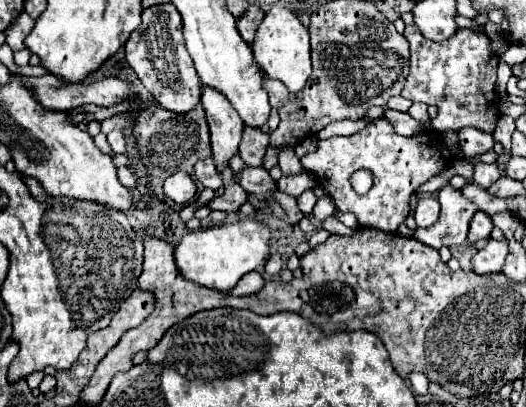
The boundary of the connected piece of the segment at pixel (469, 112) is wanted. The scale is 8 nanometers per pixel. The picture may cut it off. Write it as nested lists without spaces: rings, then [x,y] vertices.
[[[414,24],[406,26],[404,38],[410,42],[410,74],[402,96],[412,102],[438,106],[438,116],[434,118],[436,132],[458,131],[464,126],[492,132],[500,116],[500,100],[494,92],[498,58],[490,48],[490,40],[472,30],[458,30],[444,42],[430,42],[422,38]]]

